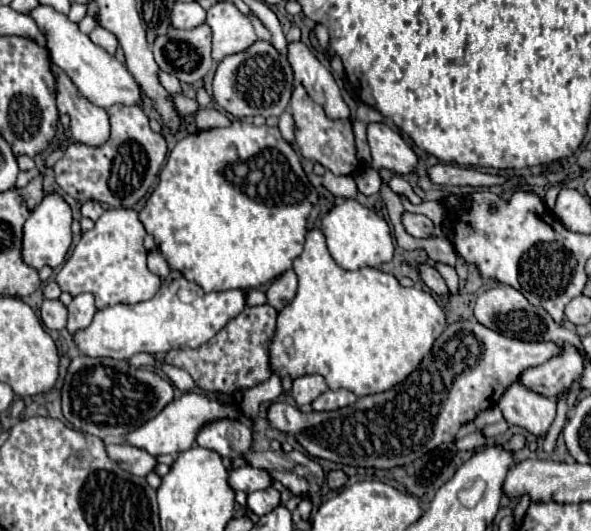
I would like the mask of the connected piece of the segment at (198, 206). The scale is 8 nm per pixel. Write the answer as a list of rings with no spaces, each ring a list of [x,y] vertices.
[[[234,119],[230,127],[196,131],[176,143],[176,147],[170,151],[170,155],[166,159],[166,165],[160,171],[156,189],[150,193],[150,197],[146,199],[142,209],[138,211],[138,219],[142,221],[146,233],[152,235],[156,247],[160,249],[162,257],[166,259],[170,271],[180,271],[184,275],[184,279],[194,281],[196,285],[200,285],[204,289],[204,293],[210,293],[210,291],[228,291],[228,289],[254,289],[254,287],[260,287],[264,283],[276,279],[276,275],[282,275],[288,267],[292,267],[292,261],[300,255],[300,251],[304,247],[304,237],[314,227],[318,213],[320,213],[318,191],[306,179],[306,173],[300,165],[296,151],[292,149],[292,145],[288,145],[282,139],[278,127],[268,127],[268,125],[256,127],[248,121]]]

